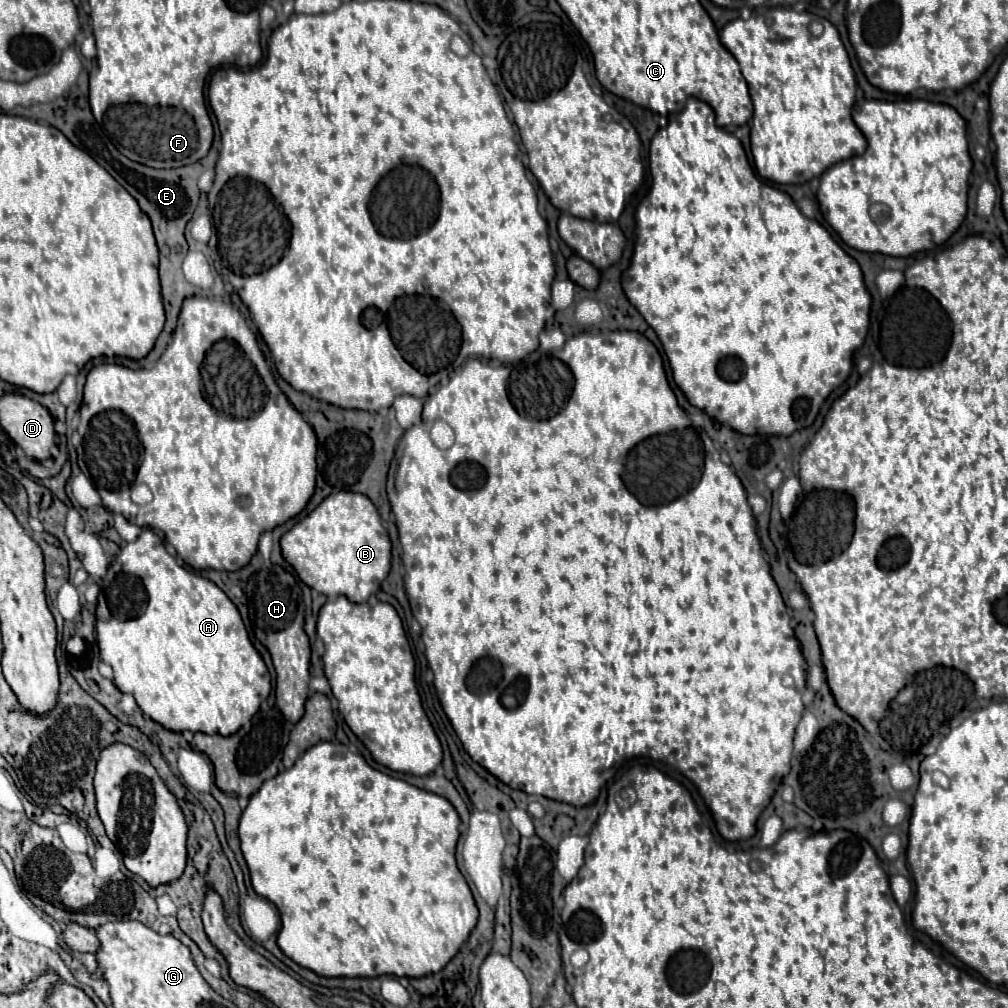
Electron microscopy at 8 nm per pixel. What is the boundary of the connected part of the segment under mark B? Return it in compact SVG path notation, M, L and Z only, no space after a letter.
M351 491L325 497L315 511L295 523L281 537L281 551L283 559L295 569L295 573L305 585L323 595L345 595L351 603L365 603L379 589L391 569L391 541L385 527L381 525L375 505L369 497Z

